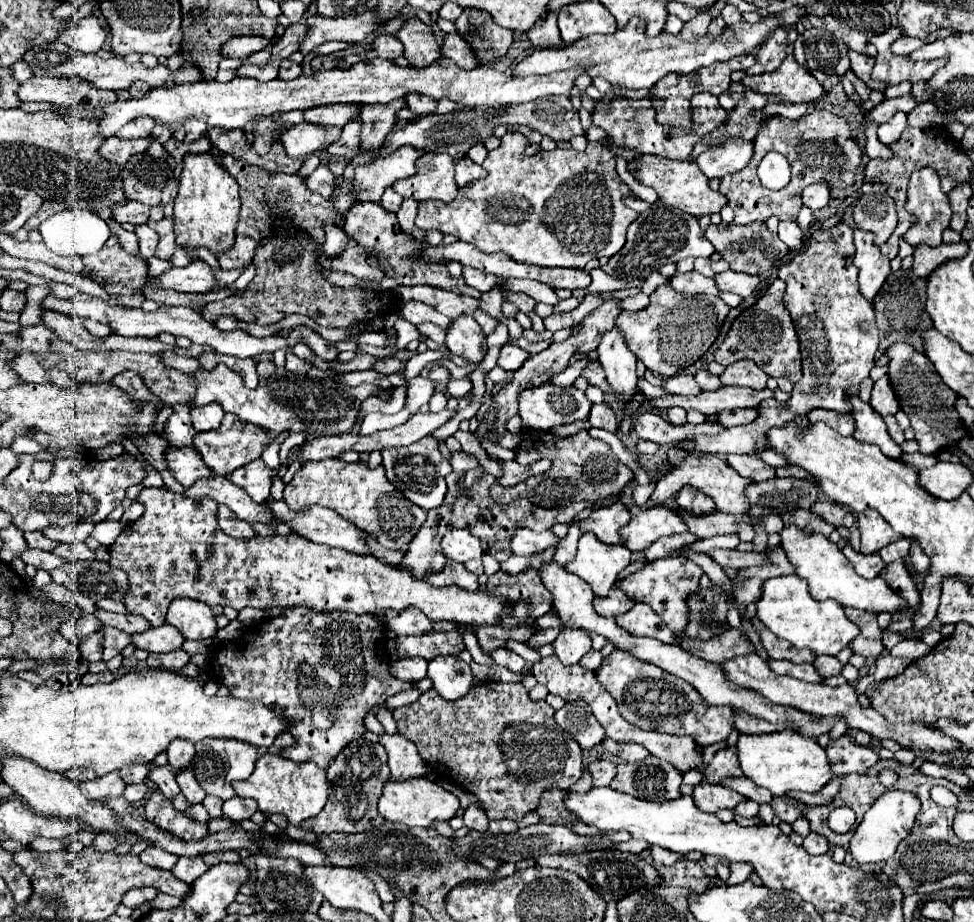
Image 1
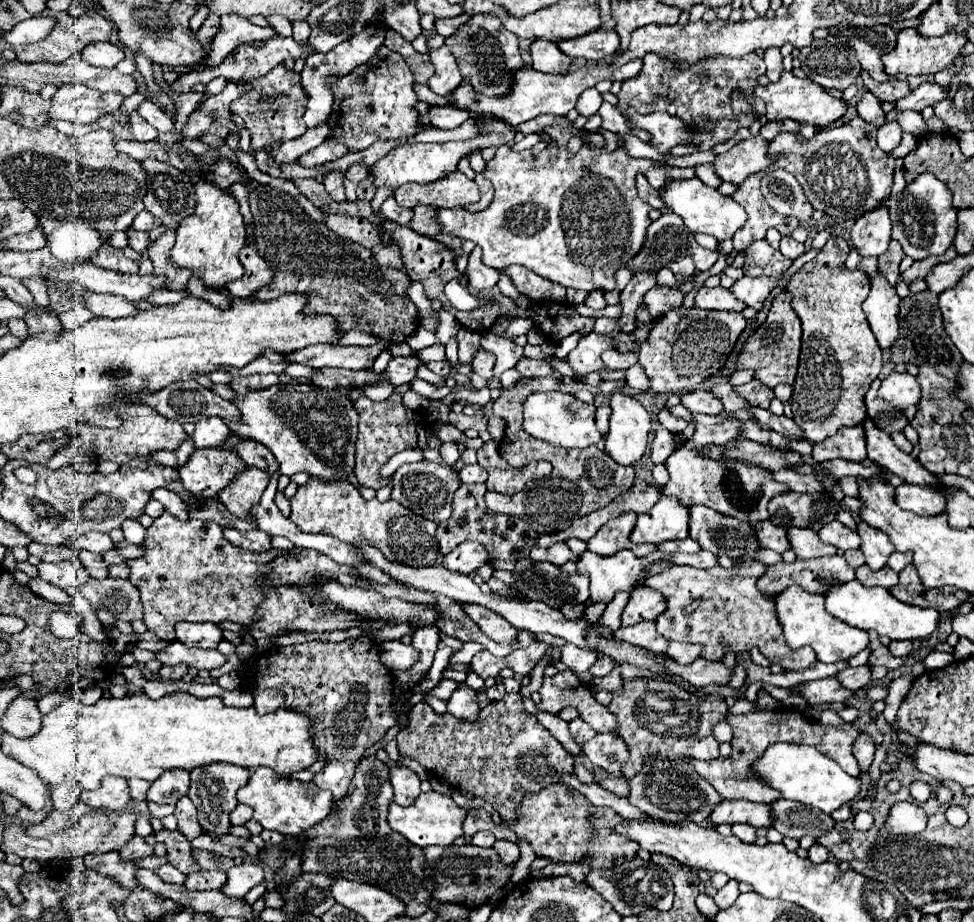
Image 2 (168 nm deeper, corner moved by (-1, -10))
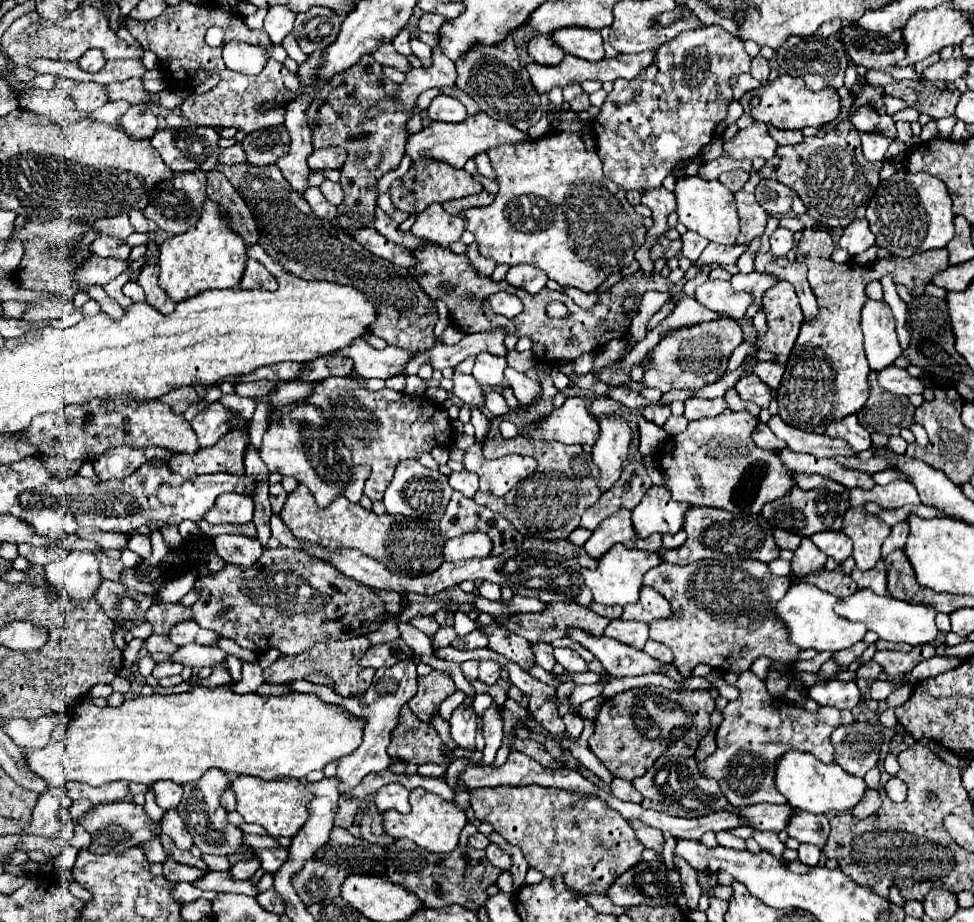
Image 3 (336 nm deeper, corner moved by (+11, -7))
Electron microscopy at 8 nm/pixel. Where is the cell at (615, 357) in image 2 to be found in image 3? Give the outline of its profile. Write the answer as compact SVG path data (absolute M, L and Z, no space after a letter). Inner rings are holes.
M594 352L592 354L584 354L580 358L574 360L574 368L576 368L576 374L588 374L592 370L592 364L594 364Z

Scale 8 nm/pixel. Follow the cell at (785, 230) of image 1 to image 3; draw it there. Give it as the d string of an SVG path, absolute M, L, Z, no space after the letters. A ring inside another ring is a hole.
M776 228L770 236L770 252L776 256L784 256L792 250L794 240L792 240L792 232L786 228Z

